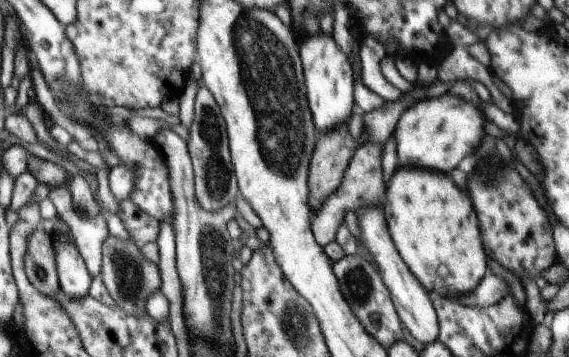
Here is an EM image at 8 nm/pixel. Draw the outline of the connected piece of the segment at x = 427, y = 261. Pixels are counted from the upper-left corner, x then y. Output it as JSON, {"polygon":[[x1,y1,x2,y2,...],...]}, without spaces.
{"polygon":[[397,165,387,183,382,209,395,249,425,291,457,299,485,277,487,257,471,201,440,171]]}

